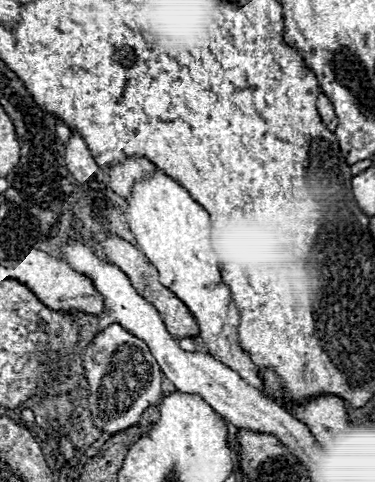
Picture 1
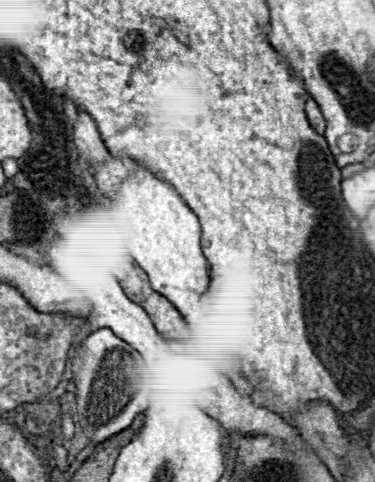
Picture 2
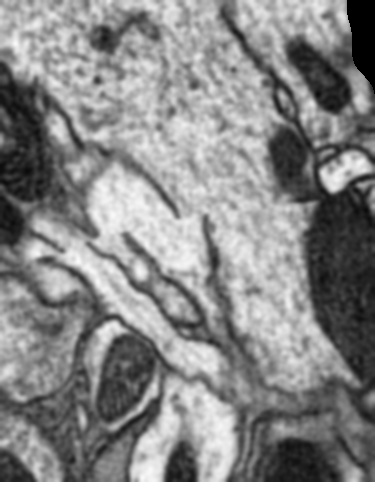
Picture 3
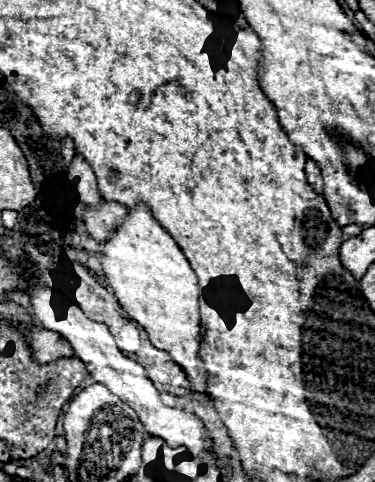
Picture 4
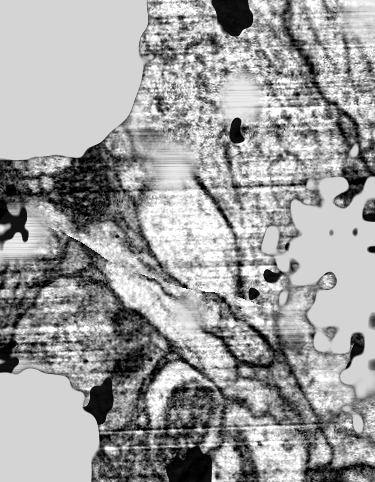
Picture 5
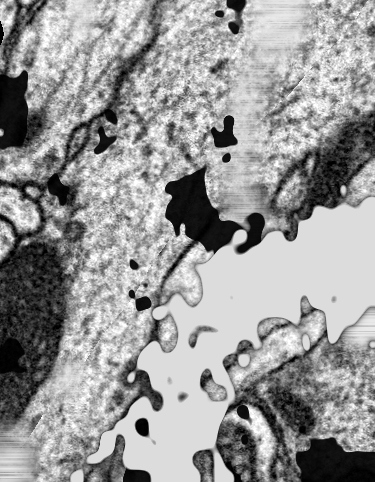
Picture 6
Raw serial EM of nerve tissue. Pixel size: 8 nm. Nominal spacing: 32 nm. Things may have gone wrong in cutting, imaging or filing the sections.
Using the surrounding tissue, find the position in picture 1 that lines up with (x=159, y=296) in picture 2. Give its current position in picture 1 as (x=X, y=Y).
(x=169, y=292)

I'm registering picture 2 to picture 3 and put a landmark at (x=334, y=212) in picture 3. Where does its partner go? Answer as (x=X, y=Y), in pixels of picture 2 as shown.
(x=330, y=235)

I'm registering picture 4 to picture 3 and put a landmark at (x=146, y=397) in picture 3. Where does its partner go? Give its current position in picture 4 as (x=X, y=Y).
(x=126, y=466)

